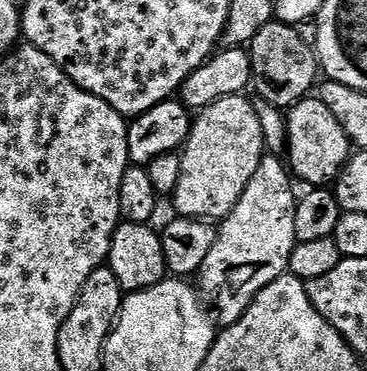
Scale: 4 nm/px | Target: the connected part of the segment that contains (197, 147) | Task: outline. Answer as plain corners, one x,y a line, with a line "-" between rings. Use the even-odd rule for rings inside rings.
245,95
220,98
197,113
191,123
190,136
180,155
180,182
172,203
179,217
187,220
221,222
240,202
252,174
260,166
266,143
260,130
260,118
253,103

